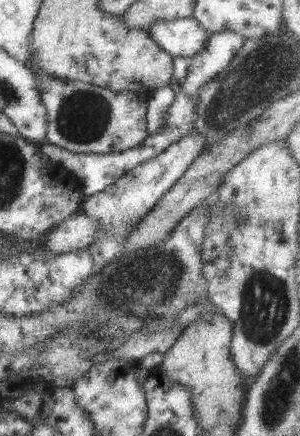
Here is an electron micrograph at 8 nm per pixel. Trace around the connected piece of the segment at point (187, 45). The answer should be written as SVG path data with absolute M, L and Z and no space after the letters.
M194 17L162 19L154 23L148 33L158 47L173 58L195 56L205 48L209 35Z

